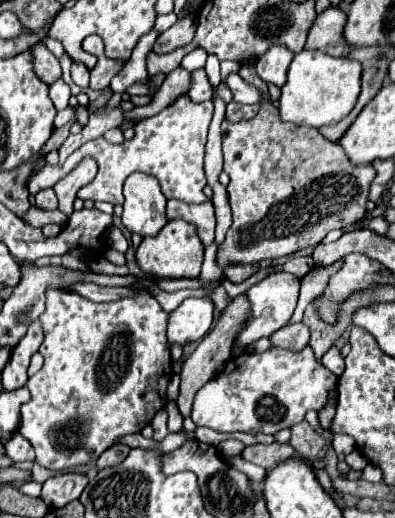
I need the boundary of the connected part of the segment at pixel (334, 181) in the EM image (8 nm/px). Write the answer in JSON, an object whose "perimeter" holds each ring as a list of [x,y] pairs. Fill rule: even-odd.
{"perimeter":[[[241,66],[241,76],[245,82],[259,86],[261,90],[261,102],[259,112],[253,120],[247,122],[225,122],[221,124],[221,136],[223,136],[223,170],[229,174],[231,182],[227,186],[229,204],[233,210],[233,224],[227,232],[225,242],[219,246],[217,262],[219,266],[227,266],[231,262],[235,264],[247,264],[247,262],[261,262],[261,260],[275,260],[289,254],[295,254],[307,246],[317,246],[329,230],[343,228],[351,222],[359,222],[367,208],[369,198],[369,186],[377,172],[373,166],[353,166],[343,148],[337,142],[329,142],[317,128],[307,126],[293,126],[279,120],[277,106],[269,100],[267,84],[257,78],[257,72],[253,66]]]}

